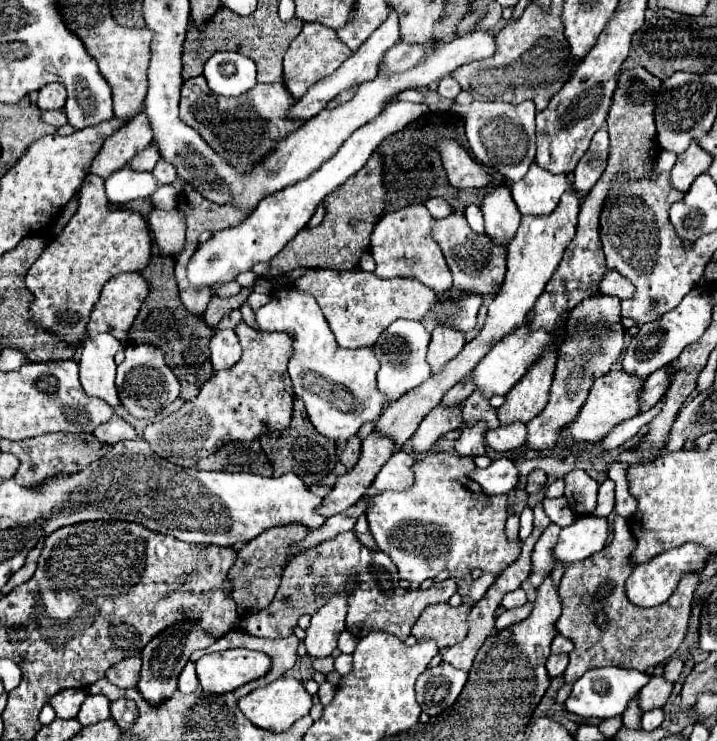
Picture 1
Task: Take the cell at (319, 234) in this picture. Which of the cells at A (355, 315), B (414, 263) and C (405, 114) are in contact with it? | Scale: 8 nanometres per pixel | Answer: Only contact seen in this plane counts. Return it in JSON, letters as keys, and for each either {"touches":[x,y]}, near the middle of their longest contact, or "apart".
{"A":{"touches":[332,269]},"B":{"touches":[372,231]},"C":{"touches":[348,177]}}

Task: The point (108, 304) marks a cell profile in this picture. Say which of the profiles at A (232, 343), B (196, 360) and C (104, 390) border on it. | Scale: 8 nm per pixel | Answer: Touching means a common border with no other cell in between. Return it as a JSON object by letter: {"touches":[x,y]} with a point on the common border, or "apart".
{"A":"apart","B":{"touches":[141,305]},"C":{"touches":[111,335]}}

